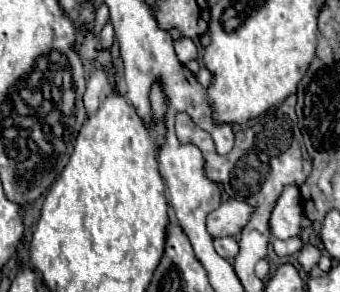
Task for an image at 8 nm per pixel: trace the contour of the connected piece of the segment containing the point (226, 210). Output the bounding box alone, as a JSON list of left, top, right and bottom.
[206,197,250,237]

